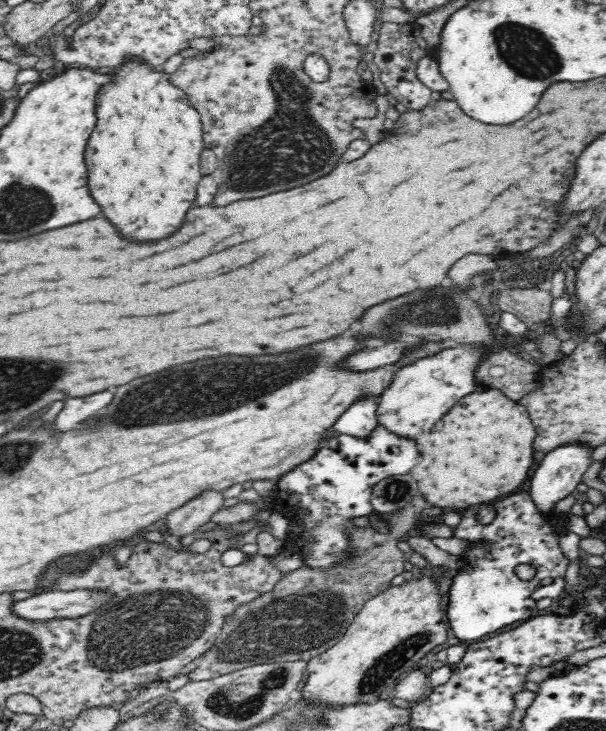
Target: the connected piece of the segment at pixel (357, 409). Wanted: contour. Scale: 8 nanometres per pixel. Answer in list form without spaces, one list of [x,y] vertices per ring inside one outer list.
[[[366,393],[357,398],[322,434],[319,434],[315,452],[322,448],[323,443],[331,437],[346,434],[349,437],[364,438],[377,424],[379,396]]]

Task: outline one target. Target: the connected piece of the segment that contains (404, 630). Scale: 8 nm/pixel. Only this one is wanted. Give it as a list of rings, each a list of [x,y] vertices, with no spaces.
[[[430,574],[417,580],[408,578],[403,585],[390,587],[370,598],[347,626],[346,634],[326,652],[313,656],[307,662],[305,680],[295,701],[302,703],[304,707],[322,707],[336,711],[355,705],[370,705],[389,698],[388,692],[392,692],[392,686],[406,678],[420,658],[438,644],[446,642],[449,625],[445,608],[442,608],[445,604],[440,604],[446,602],[444,598],[445,595],[440,597],[438,594],[438,584]]]

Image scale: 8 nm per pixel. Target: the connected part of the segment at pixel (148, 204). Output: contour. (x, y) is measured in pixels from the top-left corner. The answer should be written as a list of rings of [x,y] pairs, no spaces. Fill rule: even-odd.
[[[127,62],[128,66],[120,66],[117,68],[117,75],[112,76],[114,78],[114,84],[106,86],[100,94],[100,102],[98,102],[98,126],[88,142],[88,148],[86,148],[86,164],[88,164],[88,172],[90,172],[90,194],[94,198],[94,202],[100,206],[104,218],[118,230],[118,234],[124,238],[124,240],[130,240],[130,242],[160,242],[160,240],[166,240],[170,238],[172,234],[176,234],[184,220],[186,220],[186,214],[190,210],[190,206],[194,204],[196,200],[196,186],[202,178],[200,174],[200,152],[203,149],[203,130],[202,124],[200,124],[201,116],[196,109],[189,105],[186,96],[173,84],[170,84],[168,75],[162,73],[160,69],[148,68],[141,62]]]

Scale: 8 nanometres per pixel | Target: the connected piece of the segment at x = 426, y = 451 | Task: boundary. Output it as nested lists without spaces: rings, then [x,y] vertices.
[[[480,388],[462,398],[436,426],[434,430],[416,438],[418,448],[422,450],[422,464],[412,470],[412,476],[420,484],[420,492],[428,502],[442,508],[466,508],[486,500],[494,500],[502,494],[514,492],[534,466],[534,438],[536,427],[522,403],[510,400],[502,391],[494,388]]]

